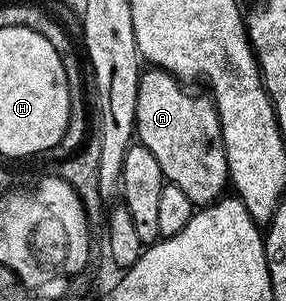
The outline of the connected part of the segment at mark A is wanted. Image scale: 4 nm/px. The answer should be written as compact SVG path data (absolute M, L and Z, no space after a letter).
M151 68L140 73L135 133L138 145L149 148L157 164L161 164L164 179L181 188L196 208L202 208L218 202L224 197L223 189L228 189L227 153L215 103L206 93L190 94L187 90L164 70Z

